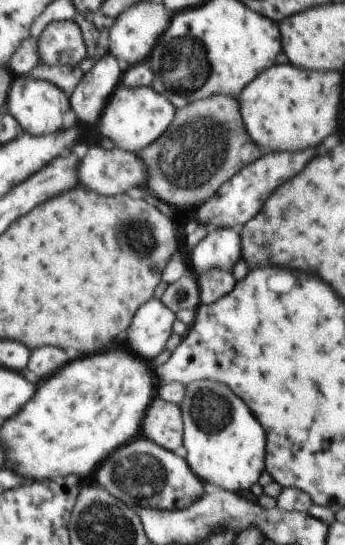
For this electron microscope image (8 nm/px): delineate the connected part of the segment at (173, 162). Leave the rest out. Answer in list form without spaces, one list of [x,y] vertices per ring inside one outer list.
[[[209,96],[176,109],[172,123],[153,144],[134,152],[147,164],[147,187],[160,201],[177,208],[196,208],[213,198],[217,190],[245,166],[264,155],[249,136],[239,100]]]

